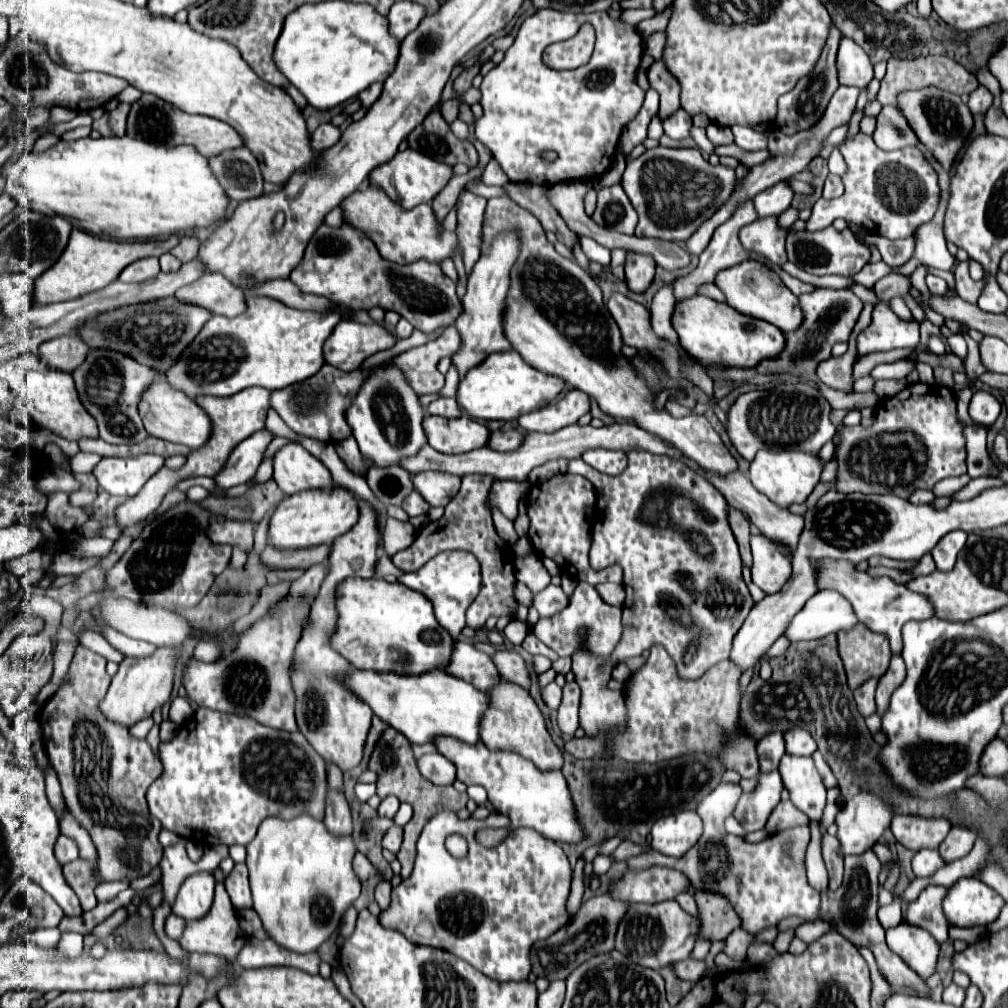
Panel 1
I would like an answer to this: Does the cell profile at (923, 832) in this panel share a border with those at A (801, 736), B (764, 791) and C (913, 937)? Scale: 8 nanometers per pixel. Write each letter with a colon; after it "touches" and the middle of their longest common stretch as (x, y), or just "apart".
A: apart
B: apart
C: apart

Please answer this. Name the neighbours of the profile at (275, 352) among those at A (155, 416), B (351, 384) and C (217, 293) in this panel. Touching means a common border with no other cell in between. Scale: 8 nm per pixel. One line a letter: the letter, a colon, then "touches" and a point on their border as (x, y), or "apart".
A: touches (176, 389)
B: touches (300, 381)
C: touches (236, 315)

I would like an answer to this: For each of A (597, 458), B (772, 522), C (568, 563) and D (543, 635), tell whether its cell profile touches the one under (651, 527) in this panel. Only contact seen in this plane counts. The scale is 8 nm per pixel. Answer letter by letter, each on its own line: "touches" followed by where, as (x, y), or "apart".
A: touches (603, 472)
B: touches (719, 491)
C: touches (589, 481)
D: touches (621, 632)

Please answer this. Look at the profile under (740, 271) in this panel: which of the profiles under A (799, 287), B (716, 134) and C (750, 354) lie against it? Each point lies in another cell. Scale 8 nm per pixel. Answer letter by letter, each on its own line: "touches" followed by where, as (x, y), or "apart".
A: touches (782, 280)
B: apart
C: touches (755, 317)

